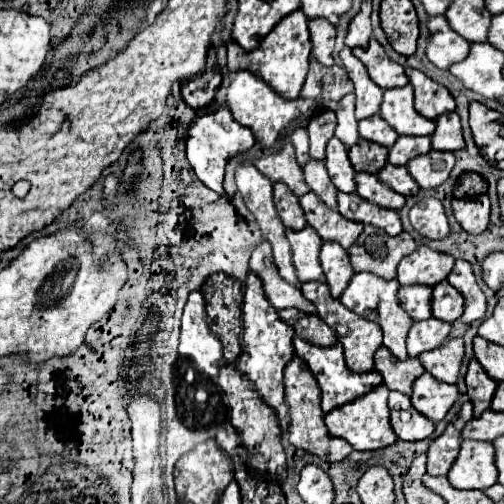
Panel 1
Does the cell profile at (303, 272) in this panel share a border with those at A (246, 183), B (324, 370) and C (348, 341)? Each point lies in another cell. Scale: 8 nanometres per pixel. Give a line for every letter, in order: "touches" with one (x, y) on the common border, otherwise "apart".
A: touches (291, 256)
B: apart
C: touches (313, 281)

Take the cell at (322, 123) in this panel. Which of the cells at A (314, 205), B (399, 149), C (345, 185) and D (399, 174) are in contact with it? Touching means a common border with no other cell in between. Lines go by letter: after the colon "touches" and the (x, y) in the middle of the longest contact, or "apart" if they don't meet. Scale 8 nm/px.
A: apart
B: apart
C: touches (326, 146)
D: apart

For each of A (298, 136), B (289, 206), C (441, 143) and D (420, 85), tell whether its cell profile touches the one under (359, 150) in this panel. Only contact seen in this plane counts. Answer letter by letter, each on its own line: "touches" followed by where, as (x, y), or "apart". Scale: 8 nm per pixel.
A: apart
B: apart
C: apart
D: apart

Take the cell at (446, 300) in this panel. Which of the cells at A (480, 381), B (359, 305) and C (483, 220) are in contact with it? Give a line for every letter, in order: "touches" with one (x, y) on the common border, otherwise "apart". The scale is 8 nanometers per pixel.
A: apart
B: apart
C: apart

